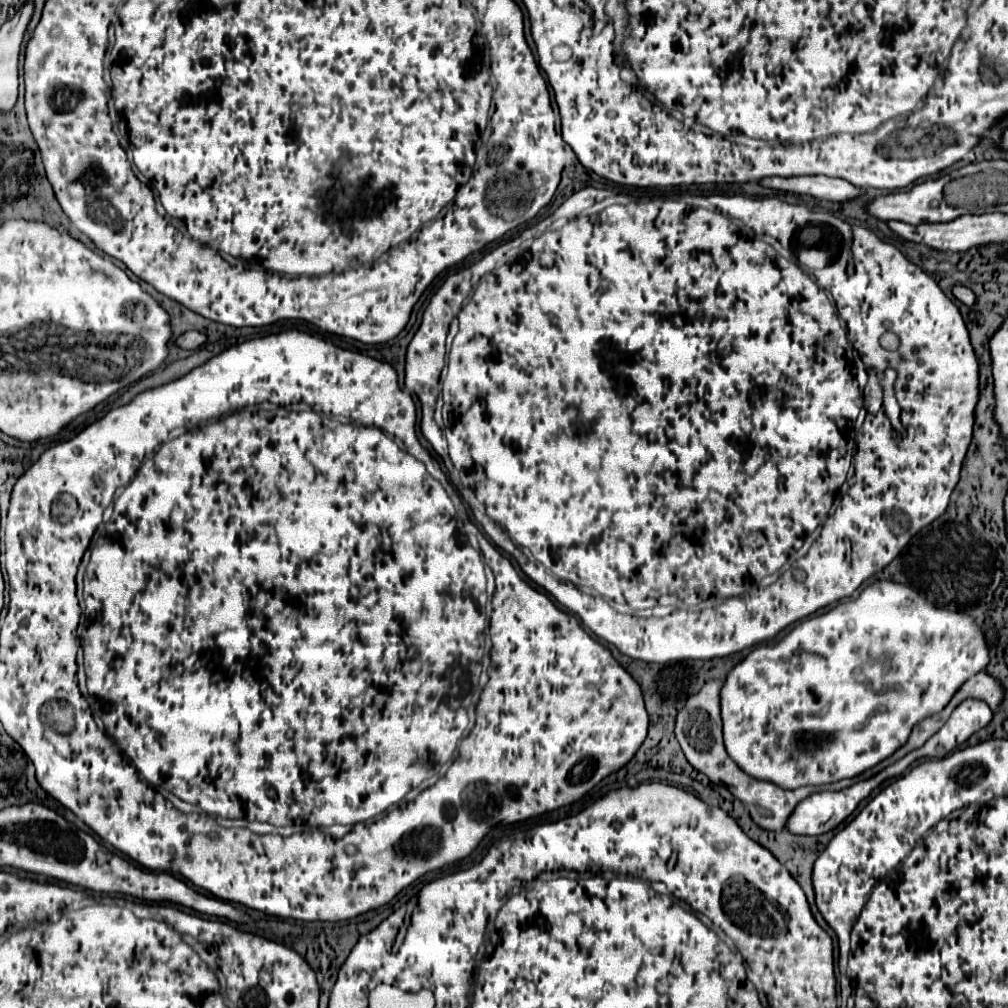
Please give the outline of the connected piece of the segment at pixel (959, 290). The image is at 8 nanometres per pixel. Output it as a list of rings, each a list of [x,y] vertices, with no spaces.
[[[958,285],[958,287],[954,287],[954,289],[952,289],[952,293],[954,293],[954,297],[956,297],[958,301],[962,301],[962,303],[964,303],[964,305],[968,305],[968,307],[972,307],[972,305],[976,303],[976,295],[974,295],[968,287]]]

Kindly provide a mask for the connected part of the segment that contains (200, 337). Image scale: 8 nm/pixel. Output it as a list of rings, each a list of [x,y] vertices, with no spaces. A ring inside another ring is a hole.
[[[188,331],[176,339],[176,345],[180,349],[198,349],[202,343],[206,343],[206,335],[200,331]]]

